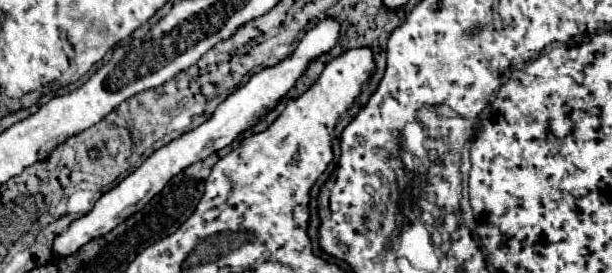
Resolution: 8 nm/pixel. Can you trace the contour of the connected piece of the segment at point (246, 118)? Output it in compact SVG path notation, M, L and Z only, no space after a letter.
M333 17L321 19L313 29L309 29L303 35L303 39L299 41L299 45L295 47L295 51L287 59L283 59L281 63L277 63L273 67L267 67L267 69L261 69L259 73L255 73L243 87L239 87L223 103L219 103L219 107L215 109L215 113L213 113L213 117L209 121L205 121L197 129L181 135L179 139L171 141L169 145L157 149L127 179L123 179L111 191L103 193L99 197L99 201L95 203L95 207L87 215L75 219L69 225L69 229L55 239L53 251L57 251L57 255L69 255L69 251L77 251L79 247L83 247L91 239L109 233L119 223L123 223L125 219L129 219L129 215L141 211L165 187L165 183L173 175L181 173L185 167L189 167L189 165L193 165L193 163L209 157L211 153L215 153L215 151L231 145L243 131L247 131L253 125L257 125L261 121L261 117L267 111L271 111L289 93L289 89L295 85L295 81L307 71L307 67L311 65L311 61L315 61L317 57L329 53L335 47L335 43L339 39L339 31L341 31L341 25L339 25L337 19L333 19Z

